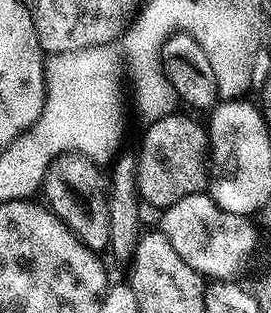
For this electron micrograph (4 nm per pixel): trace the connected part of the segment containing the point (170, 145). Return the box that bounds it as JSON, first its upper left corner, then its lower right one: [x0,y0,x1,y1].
[136,114,208,209]

